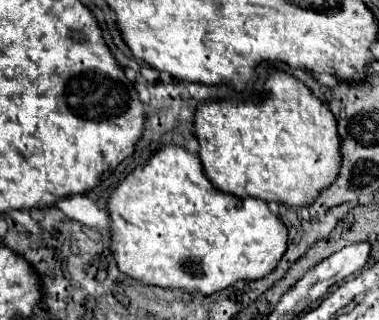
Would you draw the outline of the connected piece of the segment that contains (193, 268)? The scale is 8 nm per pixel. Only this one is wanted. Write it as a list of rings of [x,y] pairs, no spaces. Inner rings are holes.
[[[174,144],[162,146],[144,168],[134,168],[112,190],[106,204],[110,216],[110,250],[118,270],[144,284],[162,288],[214,294],[232,286],[236,280],[258,280],[276,268],[288,242],[288,230],[280,218],[268,210],[264,200],[236,198],[216,190],[208,178],[204,178],[200,160],[186,148]]]

